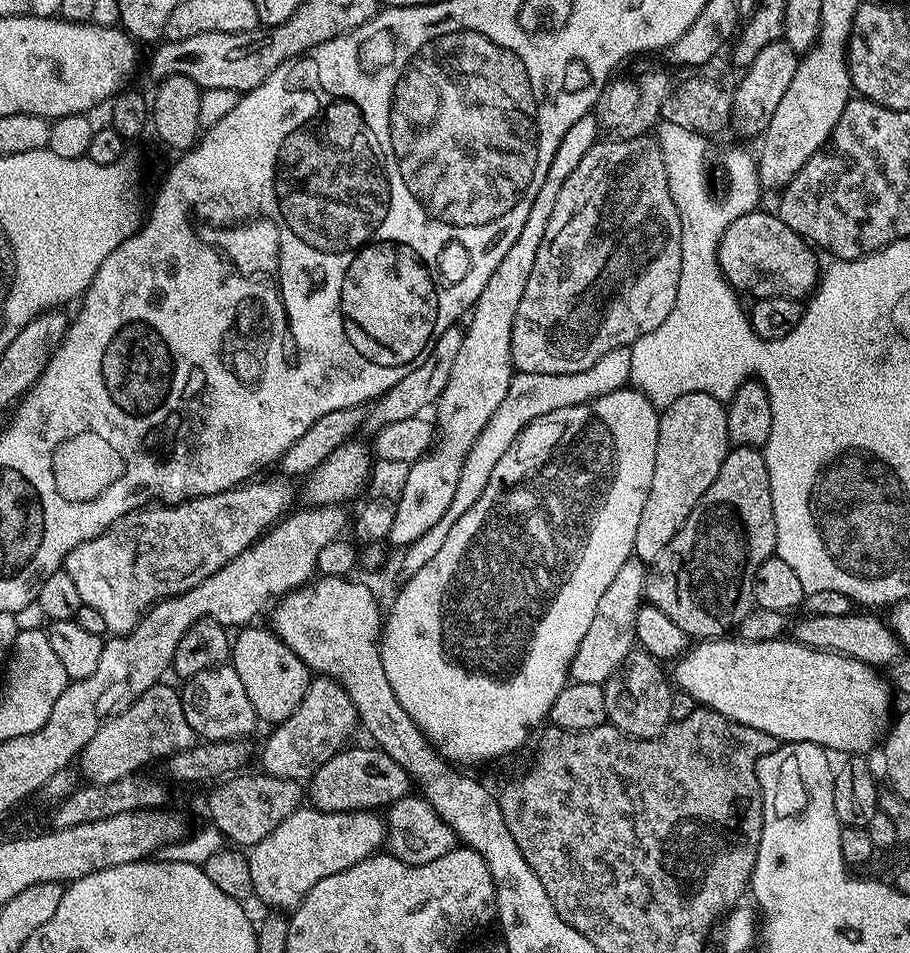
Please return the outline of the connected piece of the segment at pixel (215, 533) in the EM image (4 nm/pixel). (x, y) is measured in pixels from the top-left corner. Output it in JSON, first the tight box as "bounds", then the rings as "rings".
{"bounds":[63,478,296,633],"rings":[[[288,478],[264,479],[242,484],[239,488],[231,488],[213,496],[196,496],[192,500],[179,502],[156,502],[151,506],[135,508],[130,514],[111,524],[98,538],[80,545],[80,560],[65,560],[63,571],[74,578],[74,586],[78,586],[82,602],[102,614],[109,633],[130,632],[146,609],[157,600],[163,600],[165,596],[177,596],[179,592],[198,586],[198,582],[210,578],[210,574],[222,570],[226,562],[238,558],[238,554],[251,548],[272,525],[280,523],[285,513],[293,507],[292,499],[296,496],[292,489],[293,481]]]}

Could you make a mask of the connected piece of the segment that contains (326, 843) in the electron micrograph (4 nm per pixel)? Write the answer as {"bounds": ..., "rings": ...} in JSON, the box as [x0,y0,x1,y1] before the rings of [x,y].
{"bounds":[247,806,386,910],"rings":[[[301,806],[297,812],[290,814],[290,818],[286,818],[278,824],[266,836],[262,838],[262,842],[251,845],[250,851],[247,853],[248,861],[250,862],[250,878],[252,879],[252,890],[255,899],[260,899],[262,903],[269,904],[269,909],[272,910],[294,910],[306,898],[306,894],[318,882],[322,882],[322,878],[326,878],[330,874],[338,874],[342,870],[346,870],[350,866],[354,866],[360,860],[366,859],[368,856],[375,856],[385,847],[386,844],[386,820],[383,815],[377,814],[372,810],[365,810],[363,812],[323,812],[320,808],[315,806]]]}

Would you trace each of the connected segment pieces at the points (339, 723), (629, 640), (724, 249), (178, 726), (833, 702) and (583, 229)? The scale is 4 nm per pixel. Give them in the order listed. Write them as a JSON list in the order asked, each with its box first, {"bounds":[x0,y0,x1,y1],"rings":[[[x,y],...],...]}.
[{"bounds":[260,678,360,781],"rings":[[[331,678],[311,681],[294,714],[271,729],[268,741],[260,752],[265,773],[280,779],[307,781],[322,765],[349,747],[352,735],[360,724],[354,702],[344,685]]]},{"bounds":[570,558,648,685],"rings":[[[635,558],[622,562],[614,582],[606,586],[602,599],[598,601],[598,610],[594,610],[594,622],[574,654],[570,676],[575,683],[590,682],[603,685],[624,665],[624,659],[634,651],[636,644],[636,614],[640,609],[644,595],[644,583],[648,577],[645,561]]]},{"bounds":[716,211,822,297],"rings":[[[764,211],[747,212],[726,226],[716,245],[720,272],[728,284],[745,297],[807,297],[822,275],[821,265],[816,265],[817,253],[810,247],[809,241],[790,230],[790,226],[786,226],[779,215],[772,213],[771,216]]]},{"bounds":[78,682,194,784],"rings":[[[168,682],[155,684],[150,690],[146,690],[126,710],[117,712],[104,721],[98,734],[90,738],[90,742],[78,757],[78,768],[85,781],[94,784],[109,784],[115,780],[121,780],[123,776],[131,776],[139,773],[140,768],[152,764],[155,760],[167,761],[169,756],[177,756],[179,752],[185,752],[193,747],[194,733],[190,722],[186,722],[186,710],[181,693],[176,692],[168,685]]]},{"bounds":[675,638,893,754],"rings":[[[704,638],[699,642],[693,643],[691,647],[685,651],[684,655],[675,661],[676,682],[675,687],[679,691],[690,695],[696,700],[697,705],[710,708],[712,711],[722,714],[726,718],[730,718],[739,724],[750,726],[754,730],[762,730],[766,734],[772,736],[776,742],[810,742],[818,744],[825,750],[831,750],[833,753],[844,752],[843,754],[864,754],[867,748],[881,739],[882,733],[885,731],[884,723],[888,720],[888,707],[892,704],[893,689],[890,687],[889,681],[879,676],[877,669],[871,664],[863,664],[860,660],[855,660],[849,656],[843,656],[837,652],[823,652],[817,648],[811,648],[805,644],[799,644],[797,640],[791,638],[777,638],[775,640],[745,640],[743,638],[735,638],[736,640],[728,640],[732,638]]]},{"bounds":[512,134,682,374],"rings":[[[652,134],[604,139],[592,147],[582,162],[578,162],[578,170],[566,178],[566,186],[562,186],[558,202],[554,202],[546,235],[542,237],[542,246],[538,246],[538,258],[534,258],[534,271],[526,282],[526,294],[522,294],[522,302],[518,302],[518,314],[514,314],[512,366],[516,372],[578,374],[578,370],[590,370],[590,366],[594,366],[602,354],[610,354],[610,350],[615,348],[629,347],[638,338],[650,334],[650,330],[658,330],[658,326],[666,322],[666,314],[674,310],[678,274],[682,270],[682,222],[678,206],[674,206],[674,198],[670,198],[670,182],[666,182],[666,162],[662,158],[660,142]]]}]

